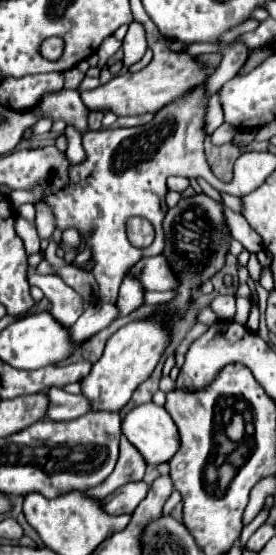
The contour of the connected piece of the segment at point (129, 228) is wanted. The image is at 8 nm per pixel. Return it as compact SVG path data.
M134 216L126 222L126 234L128 234L130 244L134 244L136 248L146 248L154 240L152 224L140 216Z

